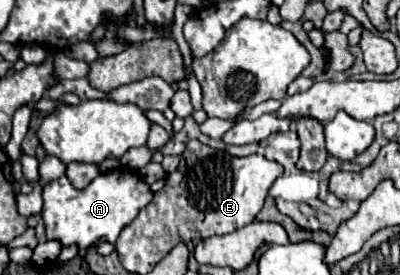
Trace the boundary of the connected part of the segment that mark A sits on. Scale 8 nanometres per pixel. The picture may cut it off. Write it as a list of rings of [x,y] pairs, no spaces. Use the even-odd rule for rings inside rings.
[[[116,168],[108,174],[100,174],[88,188],[76,190],[66,176],[44,186],[44,208],[42,218],[46,224],[46,238],[58,240],[62,246],[76,244],[80,250],[96,248],[100,242],[116,244],[118,234],[128,226],[138,212],[152,200],[150,184],[138,174]]]

